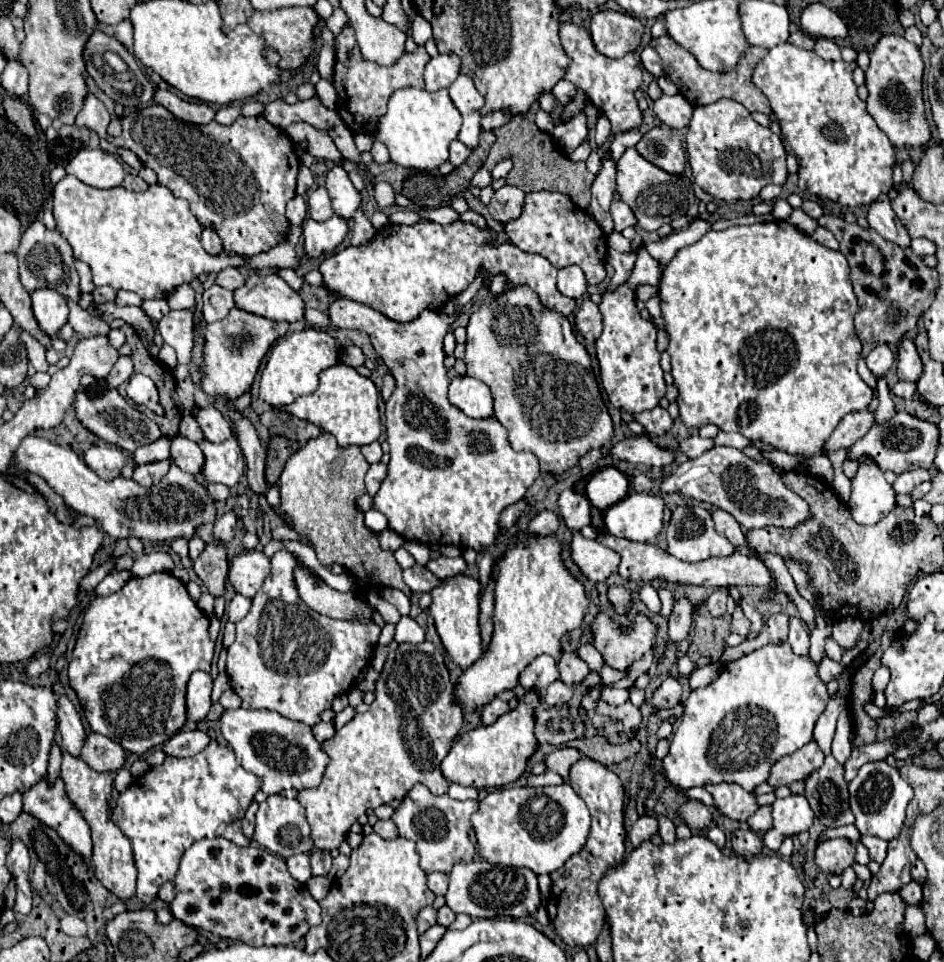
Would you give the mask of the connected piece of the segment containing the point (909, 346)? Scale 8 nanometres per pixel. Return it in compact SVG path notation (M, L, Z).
M904 337L900 339L900 343L896 345L896 353L898 353L898 377L902 381L910 381L910 383L916 383L916 379L920 379L922 375L922 361L920 361L920 355L916 351L916 345L912 339Z

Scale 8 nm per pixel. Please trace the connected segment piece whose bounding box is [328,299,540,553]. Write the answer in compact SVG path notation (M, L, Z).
M336 299L330 307L328 307L328 317L330 317L330 325L334 329L360 329L360 331L366 331L372 339L372 345L374 349L378 351L378 355L384 359L386 367L392 371L392 375L396 377L396 391L392 393L392 397L386 401L386 435L388 435L388 443L390 443L390 463L388 463L388 475L386 479L382 481L378 493L372 497L374 499L374 509L384 513L388 517L388 527L390 531L398 533L400 537L408 539L408 541L420 541L424 545L454 545L458 549L474 549L474 551L482 551L486 547L490 547L496 539L496 533L498 533L498 517L502 513L504 507L508 507L510 503L516 503L520 501L524 495L526 495L526 489L536 481L536 477L540 475L540 467L538 467L538 459L530 453L530 451L514 451L510 447L510 441L508 441L508 435L506 435L506 429L494 419L494 417L488 417L488 419L470 419L466 417L460 409L456 409L454 405L450 405L448 401L448 375L446 375L446 367L444 367L444 349L442 349L442 339L444 335L450 331L452 323L460 317L460 313L450 313L450 315L444 315L444 313L438 313L438 311L422 311L418 315L418 319L414 321L408 321L408 323L398 323L398 321L392 321L388 317L384 317L380 311L372 309L372 307L366 307L362 303L356 303L356 301L350 301L350 299Z

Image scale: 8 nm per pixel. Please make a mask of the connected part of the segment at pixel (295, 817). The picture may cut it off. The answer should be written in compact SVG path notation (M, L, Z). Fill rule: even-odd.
M270 795L264 803L260 803L260 809L256 813L256 833L254 841L280 855L282 859L288 859L296 853L310 853L312 851L312 835L310 835L310 825L306 821L306 811L298 803L298 799L288 799L284 795Z

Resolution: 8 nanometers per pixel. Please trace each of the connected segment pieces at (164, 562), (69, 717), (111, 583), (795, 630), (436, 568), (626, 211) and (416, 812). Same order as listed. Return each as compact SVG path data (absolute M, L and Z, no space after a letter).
M154 551L154 553L144 553L142 557L136 557L132 565L132 575L146 577L156 571L174 571L174 569L176 569L176 561L172 559L170 553Z
M56 679L52 683L52 691L56 691L56 695L58 695L58 709L56 709L56 713L58 713L58 729L60 729L60 735L62 735L62 749L78 757L80 751L82 751L84 737L86 737L82 719L76 713L72 701L68 699L60 679Z
M116 571L116 573L106 575L106 577L98 583L96 595L112 595L112 593L116 593L118 589L124 587L124 583L126 583L130 577L132 577L130 571Z
M792 617L790 619L790 635L788 635L788 645L792 647L792 651L796 651L796 655L806 655L808 647L810 647L810 631L808 627L802 623L800 617Z
M438 557L438 559L430 561L426 567L438 577L454 577L454 575L460 575L466 571L466 561L462 557L454 557L454 559Z
M614 199L612 201L610 213L612 213L612 219L614 219L614 229L616 231L622 231L626 227L636 225L636 217L634 217L632 209L624 201L620 201L620 199Z
M416 783L402 799L400 807L394 809L392 821L398 827L400 837L412 839L418 847L420 867L426 873L450 873L456 863L470 863L476 847L470 835L470 817L478 811L478 801L454 801L448 795L434 795L422 783Z

